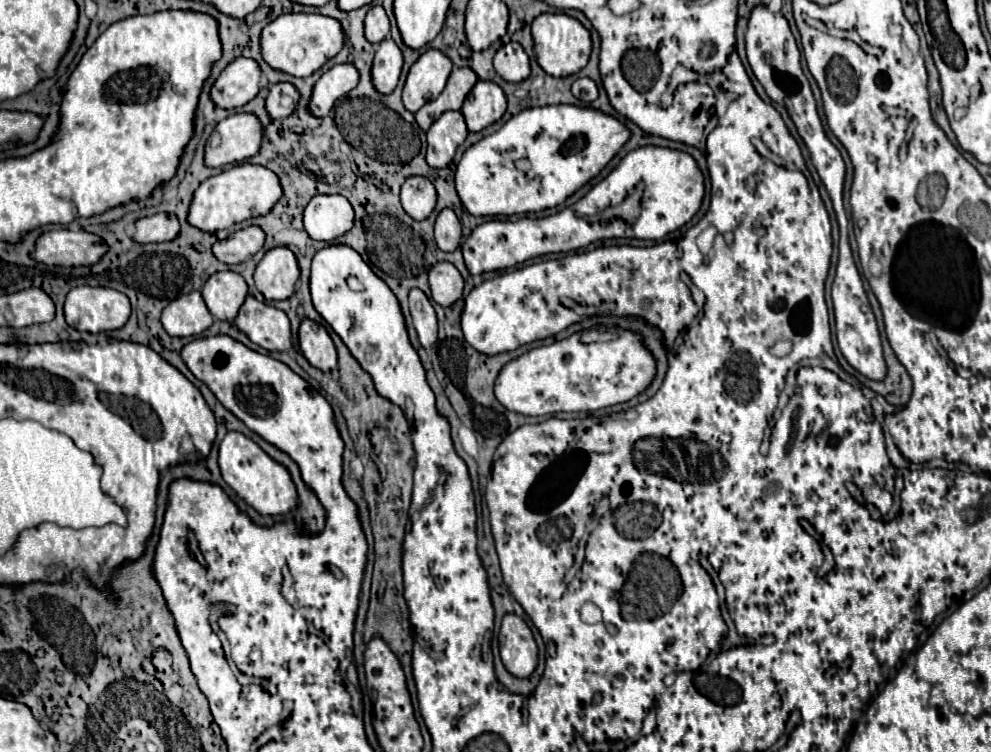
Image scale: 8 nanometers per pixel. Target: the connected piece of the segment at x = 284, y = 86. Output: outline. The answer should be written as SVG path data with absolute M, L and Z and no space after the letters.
M276 83L266 97L266 111L272 119L288 117L298 103L298 91L290 83Z

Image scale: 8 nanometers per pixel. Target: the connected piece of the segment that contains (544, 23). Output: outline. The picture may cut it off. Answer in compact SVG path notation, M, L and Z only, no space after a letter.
M548 13L538 15L532 23L532 37L534 37L536 61L552 77L574 75L580 69L584 69L588 59L590 59L592 41L590 41L588 29L578 19L568 17L564 13L560 13L560 15L548 15Z

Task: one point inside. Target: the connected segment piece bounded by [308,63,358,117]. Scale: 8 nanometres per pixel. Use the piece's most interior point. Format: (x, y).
(338, 80)

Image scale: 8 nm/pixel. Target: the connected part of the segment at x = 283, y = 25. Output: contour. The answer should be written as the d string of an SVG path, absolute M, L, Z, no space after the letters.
M318 13L280 15L262 29L260 53L262 53L262 59L272 69L294 77L308 77L342 49L342 41L344 41L342 27L336 19L318 15Z

